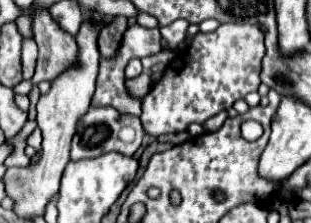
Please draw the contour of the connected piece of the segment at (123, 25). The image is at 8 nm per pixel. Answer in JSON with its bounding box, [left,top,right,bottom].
[97,16,127,58]

